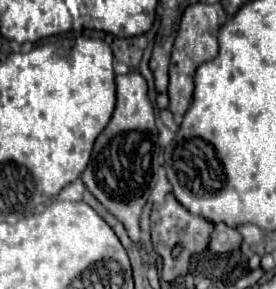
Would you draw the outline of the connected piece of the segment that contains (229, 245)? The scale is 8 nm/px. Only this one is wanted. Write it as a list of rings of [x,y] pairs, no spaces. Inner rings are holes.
[[[217,224],[213,234],[211,234],[209,250],[213,250],[213,252],[233,252],[241,244],[243,244],[243,236],[235,228],[229,228],[227,224]]]

